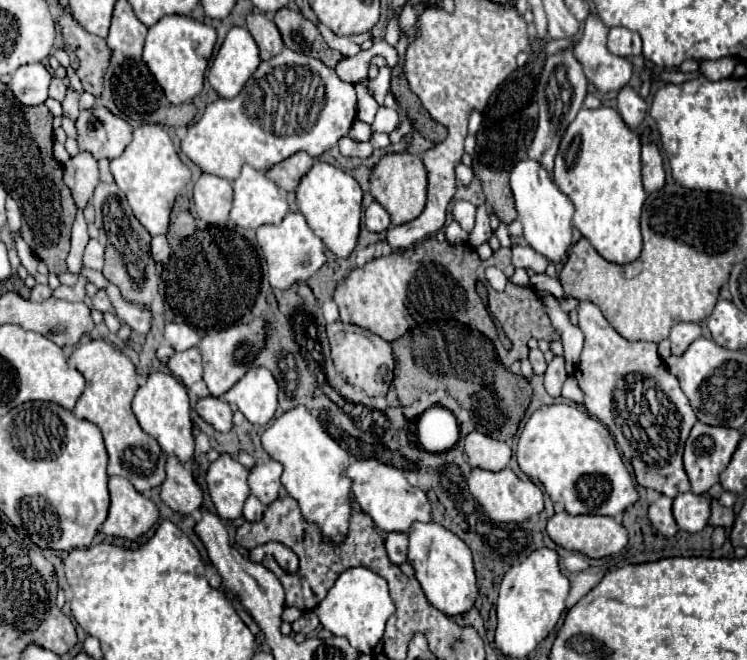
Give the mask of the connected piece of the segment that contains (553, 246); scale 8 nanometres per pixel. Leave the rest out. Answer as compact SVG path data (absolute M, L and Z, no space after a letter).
M523 159L511 171L511 189L515 195L515 205L519 213L519 221L523 223L525 241L537 253L541 253L549 263L557 265L563 261L571 247L571 215L573 203L557 189L553 179L541 167L541 163L533 159Z

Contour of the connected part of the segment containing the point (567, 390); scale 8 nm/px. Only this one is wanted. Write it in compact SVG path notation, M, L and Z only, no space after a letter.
M567 377L565 385L563 385L563 389L561 389L561 397L571 399L571 401L575 401L575 403L581 403L581 401L583 401L583 391L579 389L575 377Z

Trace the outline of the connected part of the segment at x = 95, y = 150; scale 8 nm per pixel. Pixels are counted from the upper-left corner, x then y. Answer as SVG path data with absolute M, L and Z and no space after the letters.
M105 107L81 111L75 125L81 151L93 153L95 159L111 161L131 143L131 125Z

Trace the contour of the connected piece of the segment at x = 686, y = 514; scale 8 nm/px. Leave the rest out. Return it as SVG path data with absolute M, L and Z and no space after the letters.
M691 491L681 493L673 499L673 515L675 515L679 529L697 533L705 529L707 519L711 515L709 499L705 495L695 495Z

